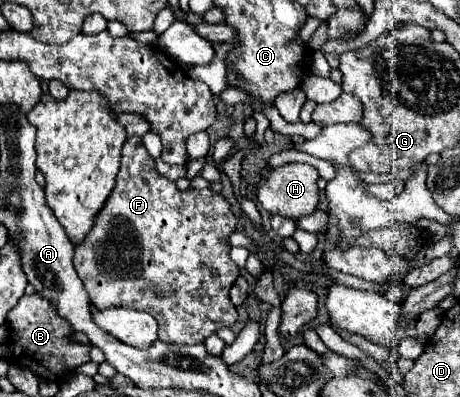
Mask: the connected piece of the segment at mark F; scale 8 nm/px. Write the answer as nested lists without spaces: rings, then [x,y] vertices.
[[[132,135],[126,139],[124,147],[122,147],[122,161],[120,161],[120,173],[116,177],[116,187],[112,189],[108,201],[104,203],[104,207],[100,209],[100,213],[96,215],[96,223],[90,229],[90,233],[84,237],[84,241],[74,245],[74,267],[80,275],[80,279],[84,281],[84,287],[88,289],[90,301],[94,307],[108,309],[108,307],[132,307],[138,311],[146,311],[152,313],[152,317],[158,321],[158,339],[164,343],[186,343],[186,345],[194,345],[194,343],[204,343],[206,337],[214,335],[218,329],[222,327],[232,327],[238,321],[238,311],[234,307],[234,303],[230,301],[230,287],[236,283],[236,279],[240,277],[240,267],[230,259],[230,249],[232,245],[228,243],[230,233],[236,231],[236,215],[230,209],[230,203],[224,199],[224,195],[212,191],[212,189],[186,189],[180,191],[174,181],[162,177],[156,171],[156,161],[154,157],[148,155],[146,147],[142,145],[142,137],[140,135]]]

